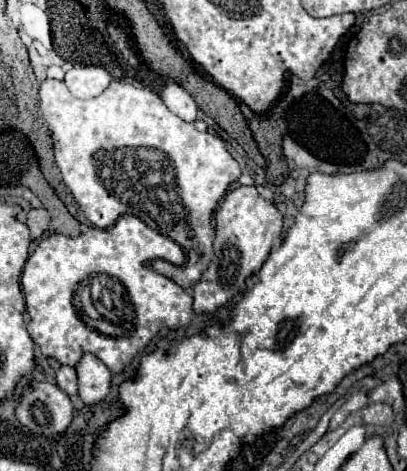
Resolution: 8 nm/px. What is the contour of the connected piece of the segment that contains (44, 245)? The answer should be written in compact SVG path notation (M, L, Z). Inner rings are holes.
M123 215L109 229L87 227L77 237L65 237L53 233L39 241L33 255L27 259L21 289L29 311L29 335L39 345L45 357L55 357L63 365L75 367L83 353L97 355L113 373L119 373L133 357L147 347L147 343L165 327L187 327L193 315L193 299L171 279L155 273L145 261L162 258L175 265L182 265L186 256L183 249L169 237L153 231L135 215ZM109 271L117 277L135 303L135 331L131 337L103 337L95 329L89 329L73 305L73 291L79 281L91 273Z

